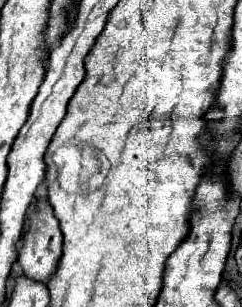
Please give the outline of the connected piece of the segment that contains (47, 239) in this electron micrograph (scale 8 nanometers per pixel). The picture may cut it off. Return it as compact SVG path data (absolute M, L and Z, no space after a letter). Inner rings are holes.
M42 197L34 203L34 211L30 213L30 225L18 251L18 265L24 277L42 281L46 285L54 277L60 257L62 231L54 211L48 205L48 199Z

